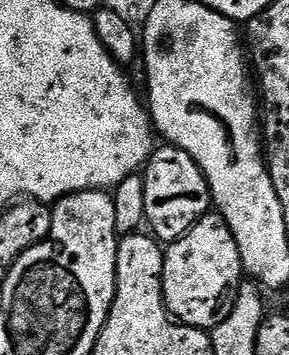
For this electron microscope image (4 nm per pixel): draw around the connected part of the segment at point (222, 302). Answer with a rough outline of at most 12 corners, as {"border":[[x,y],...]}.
{"border":[[209,212],[164,250],[164,305],[211,332],[244,265]]}

